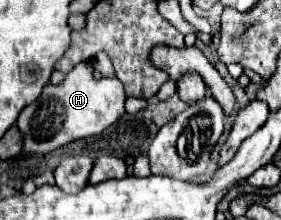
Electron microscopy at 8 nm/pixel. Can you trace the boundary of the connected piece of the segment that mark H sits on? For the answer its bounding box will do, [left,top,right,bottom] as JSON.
[16,62,126,154]

